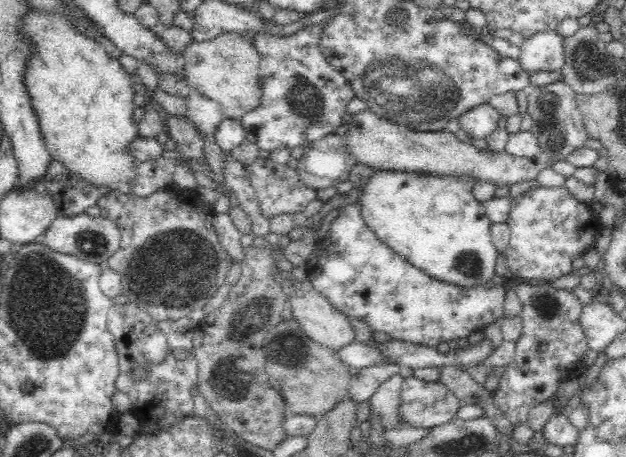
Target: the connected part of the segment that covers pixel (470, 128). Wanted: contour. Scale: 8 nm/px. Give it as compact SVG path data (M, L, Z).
M488 103L471 108L459 120L460 129L465 131L471 139L486 140L498 129L500 115L496 108Z

